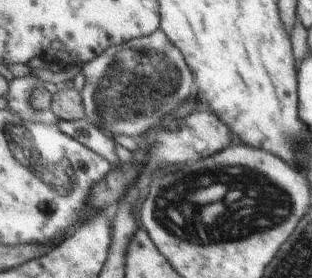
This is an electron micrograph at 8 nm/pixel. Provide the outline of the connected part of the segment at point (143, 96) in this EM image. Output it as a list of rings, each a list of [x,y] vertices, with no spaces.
[[[160,29],[109,47],[103,54],[81,66],[85,77],[81,91],[84,119],[112,136],[140,137],[148,133],[194,93],[194,77],[182,53]]]

